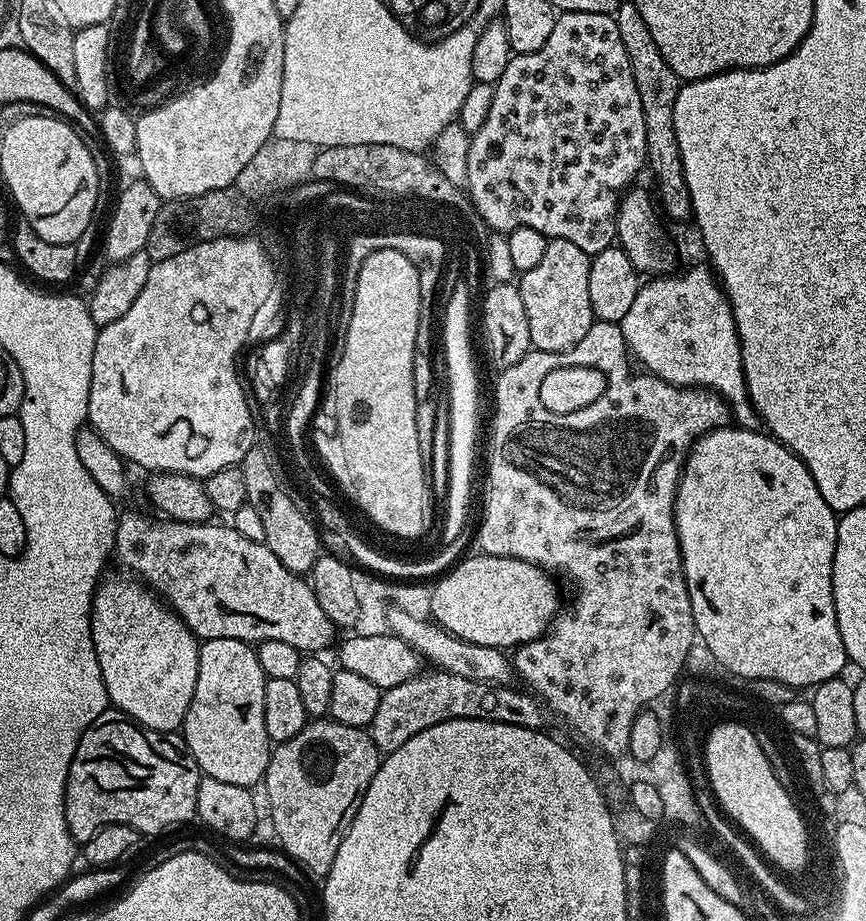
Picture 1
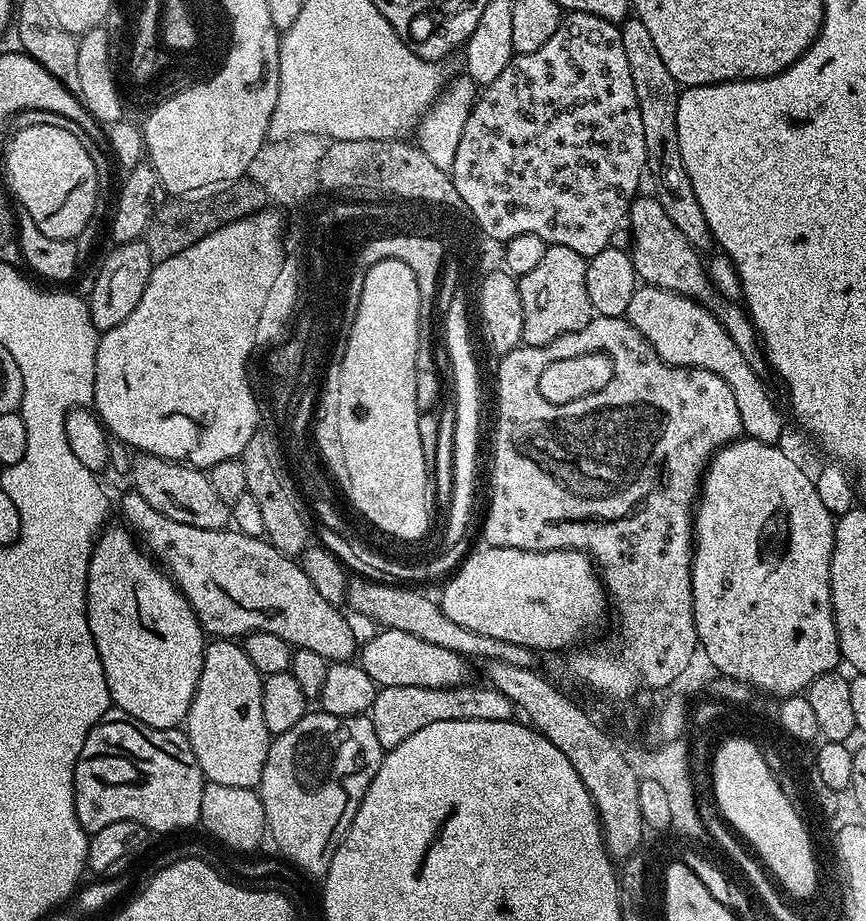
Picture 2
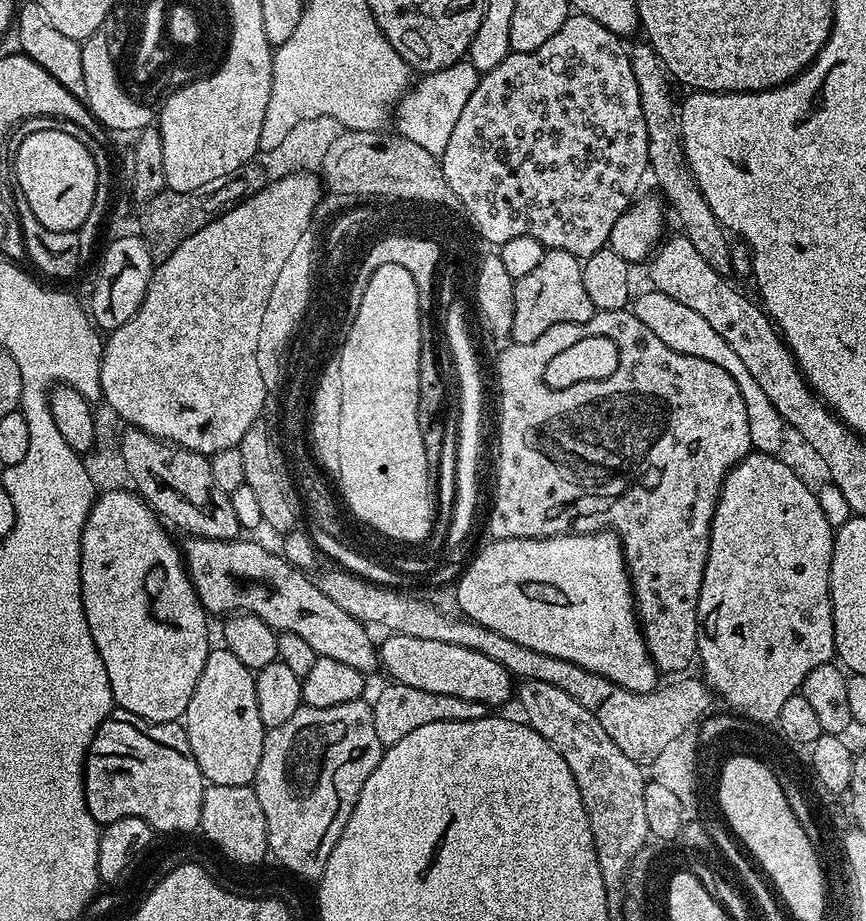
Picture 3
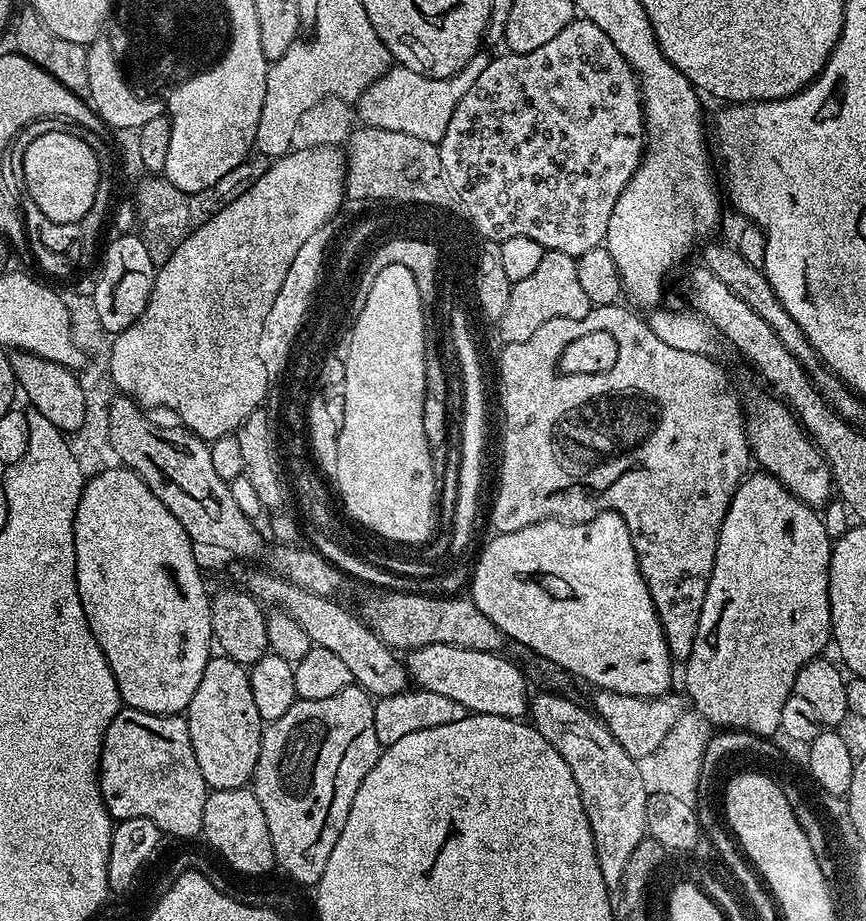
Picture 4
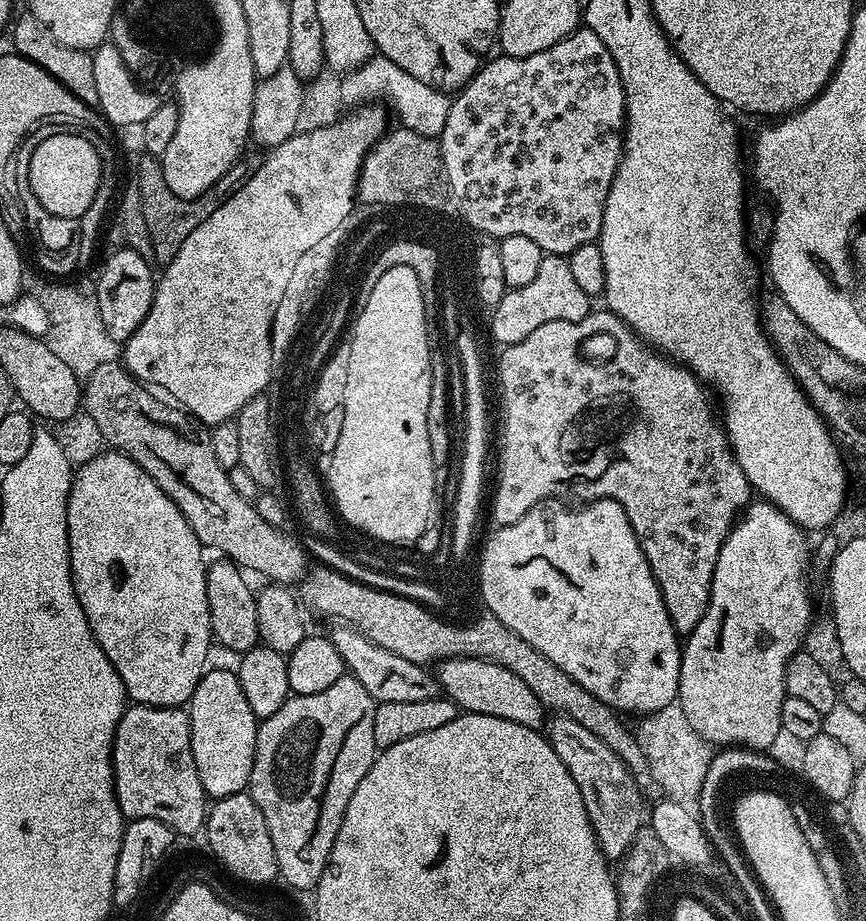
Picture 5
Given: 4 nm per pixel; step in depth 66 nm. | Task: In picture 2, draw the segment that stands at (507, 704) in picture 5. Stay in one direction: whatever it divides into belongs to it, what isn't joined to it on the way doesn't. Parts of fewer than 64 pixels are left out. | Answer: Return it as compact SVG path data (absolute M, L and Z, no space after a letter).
M393 628L381 629L372 637L358 654L360 667L375 681L377 687L423 686L427 689L455 688L465 685L469 680L469 661L442 646L426 642L416 635Z

